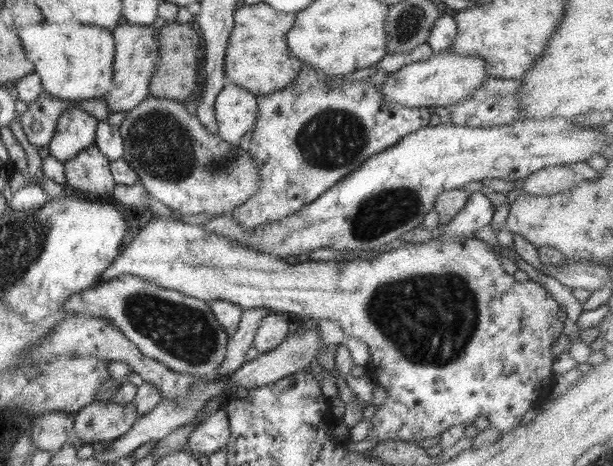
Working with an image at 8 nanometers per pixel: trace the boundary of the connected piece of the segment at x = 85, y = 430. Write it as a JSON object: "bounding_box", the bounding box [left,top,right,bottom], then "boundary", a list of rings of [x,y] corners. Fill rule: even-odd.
{"bounding_box":[73,402,138,444],"boundary":[[[93,402],[81,408],[81,411],[74,415],[73,435],[80,438],[83,444],[90,444],[93,441],[101,441],[107,444],[111,441],[116,441],[129,431],[138,418],[137,408],[132,402],[128,404]]]}

